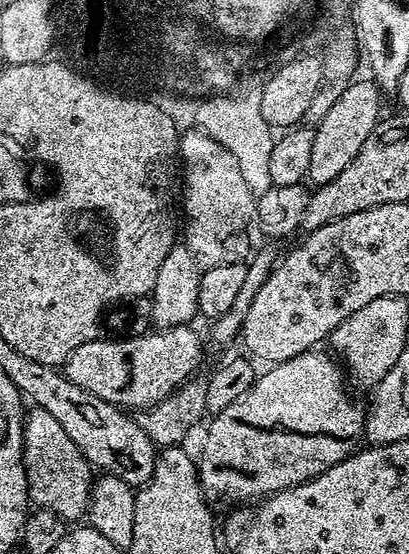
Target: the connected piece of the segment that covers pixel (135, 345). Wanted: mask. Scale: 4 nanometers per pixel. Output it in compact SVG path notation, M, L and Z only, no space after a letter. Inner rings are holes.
M180 324L132 338L98 338L65 359L63 373L75 386L131 410L153 408L188 381L203 358L203 346L192 325Z

